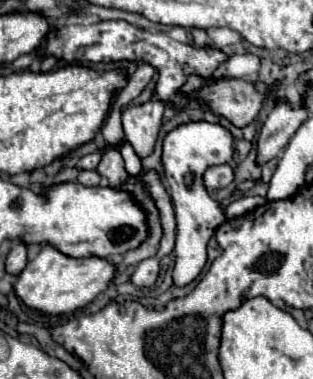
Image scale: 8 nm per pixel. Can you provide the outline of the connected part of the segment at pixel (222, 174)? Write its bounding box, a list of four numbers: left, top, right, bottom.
[204,163,234,191]

